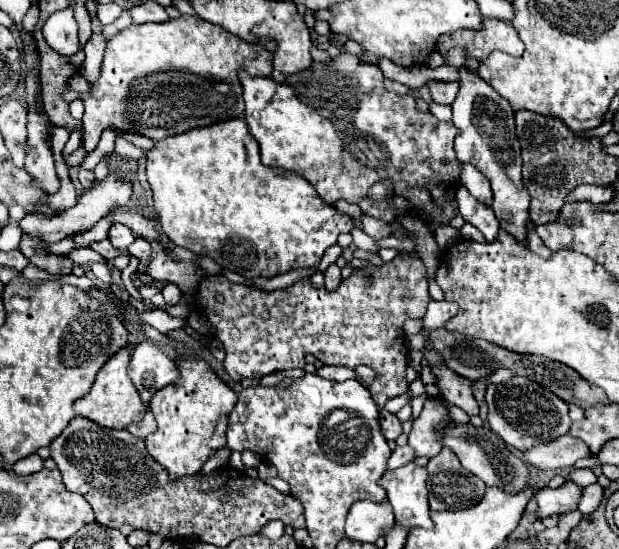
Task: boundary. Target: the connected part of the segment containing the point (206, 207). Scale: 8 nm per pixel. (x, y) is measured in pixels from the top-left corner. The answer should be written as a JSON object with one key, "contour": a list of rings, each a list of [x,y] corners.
{"contour":[[[240,118],[156,142],[146,154],[146,172],[162,232],[176,246],[188,248],[196,256],[210,256],[222,268],[244,278],[272,278],[296,268],[312,268],[322,260],[324,250],[336,244],[340,232],[352,230],[350,216],[326,204],[302,176],[264,166],[258,144],[250,138],[246,122]]]}

